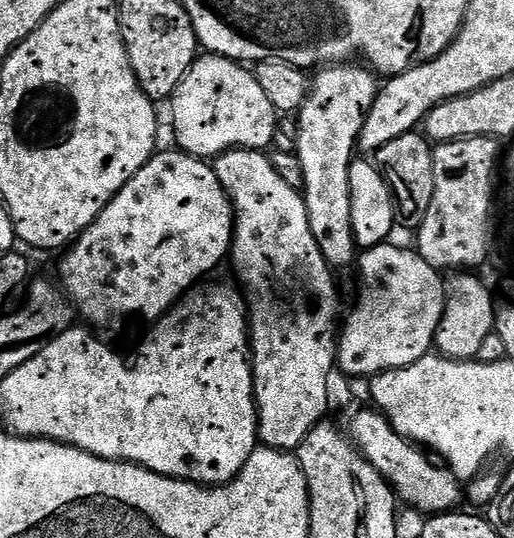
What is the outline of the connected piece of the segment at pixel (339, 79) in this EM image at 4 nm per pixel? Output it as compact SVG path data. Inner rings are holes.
M330 65L319 70L315 79L313 76L306 100L296 115L296 154L303 169L308 225L312 225L312 237L316 237L316 245L320 245L324 257L334 269L346 267L349 263L351 266L360 254L352 229L350 165L356 158L358 134L380 90L373 70L350 66L354 65Z

